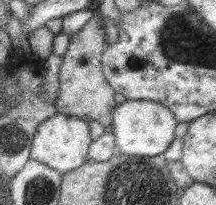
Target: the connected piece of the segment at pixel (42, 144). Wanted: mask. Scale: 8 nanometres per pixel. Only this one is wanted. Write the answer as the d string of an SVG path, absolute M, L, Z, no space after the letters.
M59 112L39 127L32 150L32 158L43 161L67 174L81 168L90 160L91 147L94 142L91 122L83 117Z

